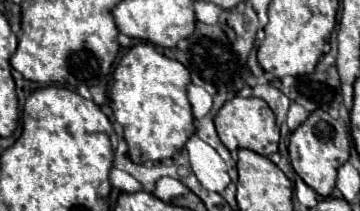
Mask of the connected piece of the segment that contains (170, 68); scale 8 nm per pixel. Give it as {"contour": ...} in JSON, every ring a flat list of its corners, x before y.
{"contour":[[140,42,132,46,114,70,114,84,110,88,110,106,114,118,124,126,124,140,128,142,128,156,136,164,148,160,162,162,180,152,186,140,196,132,186,86,190,74,184,64,160,54,152,44]]}

